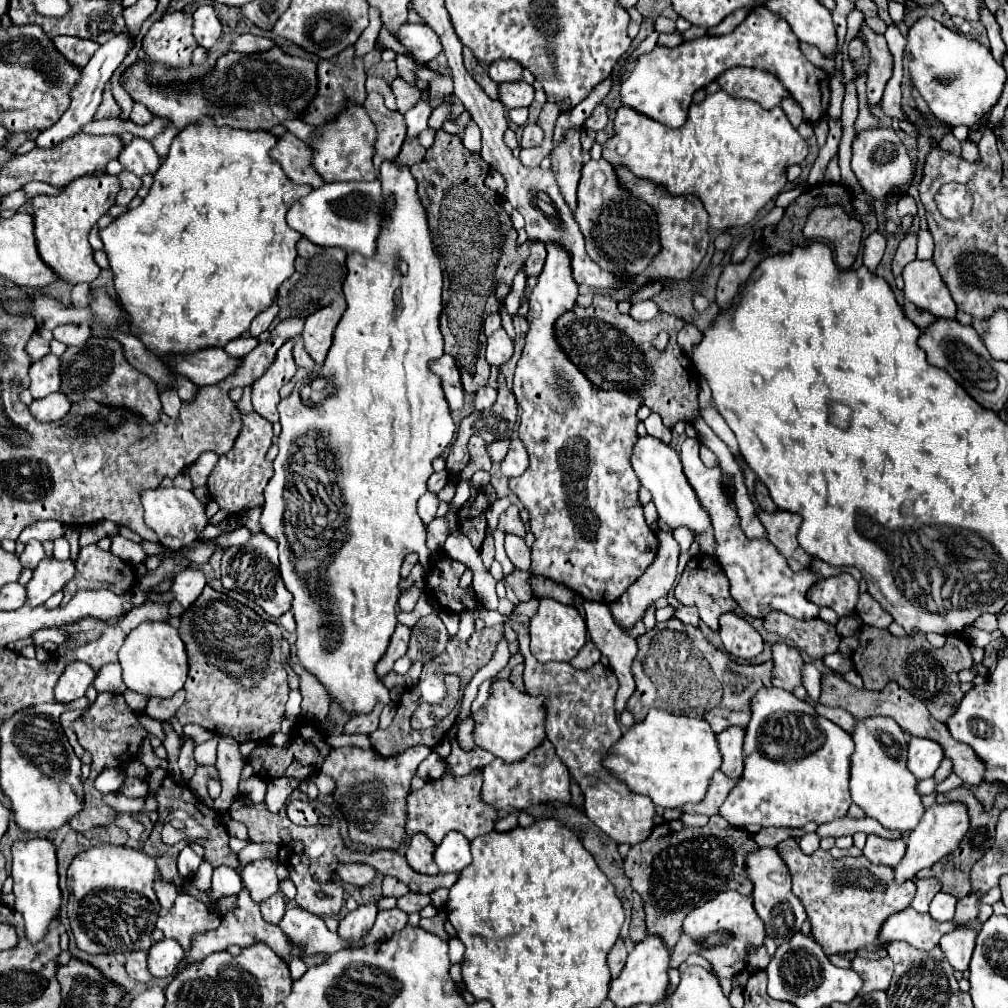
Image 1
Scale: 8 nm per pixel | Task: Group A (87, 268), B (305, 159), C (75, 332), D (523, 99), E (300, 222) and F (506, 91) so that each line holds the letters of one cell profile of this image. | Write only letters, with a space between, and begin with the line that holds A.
A
B
C
D F
E

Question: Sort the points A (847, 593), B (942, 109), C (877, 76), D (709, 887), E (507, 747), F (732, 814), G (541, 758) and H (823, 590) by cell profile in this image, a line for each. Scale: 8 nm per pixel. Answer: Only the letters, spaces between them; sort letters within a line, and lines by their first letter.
A H
B
C
D
E
F
G

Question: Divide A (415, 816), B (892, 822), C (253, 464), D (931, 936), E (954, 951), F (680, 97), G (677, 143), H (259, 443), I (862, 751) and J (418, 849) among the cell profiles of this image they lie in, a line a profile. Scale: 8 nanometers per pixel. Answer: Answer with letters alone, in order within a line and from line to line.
A
B I
C H
D
E
F
G
J

